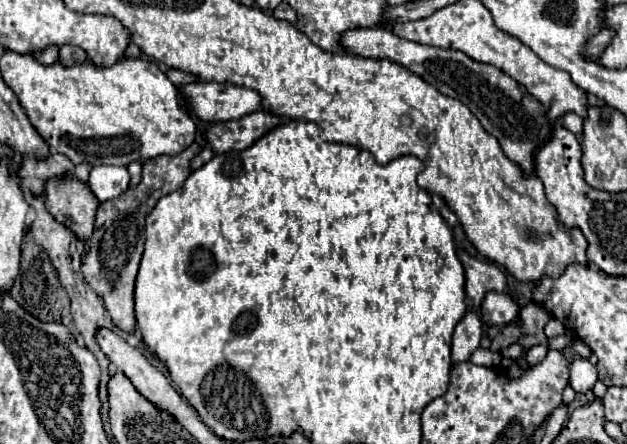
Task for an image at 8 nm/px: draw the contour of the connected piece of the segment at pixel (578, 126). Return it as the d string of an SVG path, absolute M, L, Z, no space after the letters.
M569 112L569 114L565 114L563 116L563 126L567 128L567 130L571 130L573 134L581 134L583 132L583 118L579 118L577 114L573 114L573 112Z

